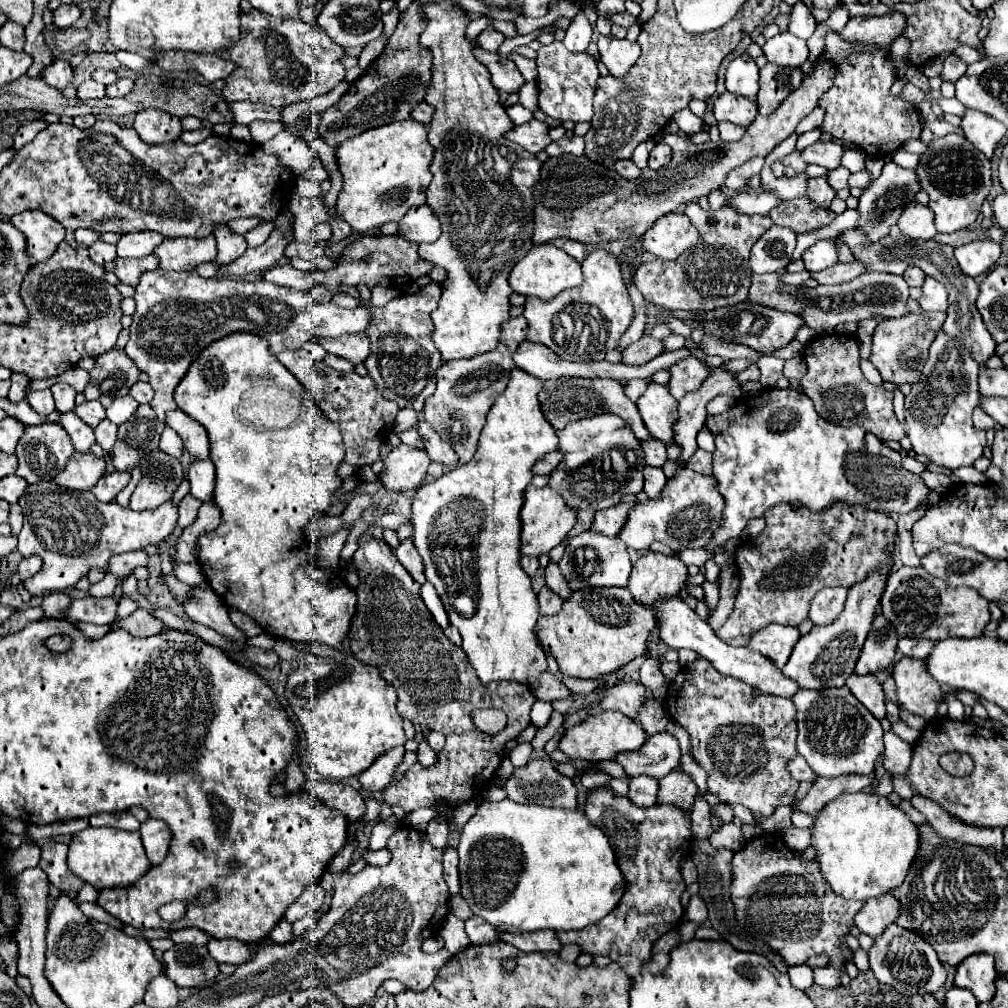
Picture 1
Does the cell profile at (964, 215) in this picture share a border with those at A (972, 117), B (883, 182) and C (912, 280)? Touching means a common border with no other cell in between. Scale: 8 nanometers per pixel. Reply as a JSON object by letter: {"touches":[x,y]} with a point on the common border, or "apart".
{"A":{"touches":[976,147]},"B":{"touches":[918,179]},"C":"apart"}

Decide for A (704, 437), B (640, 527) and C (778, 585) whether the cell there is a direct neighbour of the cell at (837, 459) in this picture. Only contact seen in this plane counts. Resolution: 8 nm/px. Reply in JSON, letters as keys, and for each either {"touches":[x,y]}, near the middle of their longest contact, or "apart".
{"A":{"touches":[714,440]},"B":{"touches":[721,510]},"C":{"touches":[850,503]}}

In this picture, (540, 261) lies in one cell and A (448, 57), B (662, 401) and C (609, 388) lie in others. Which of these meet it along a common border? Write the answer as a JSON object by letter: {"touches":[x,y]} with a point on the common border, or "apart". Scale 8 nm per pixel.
{"A":{"touches":[514,265]},"B":"apart","C":"apart"}

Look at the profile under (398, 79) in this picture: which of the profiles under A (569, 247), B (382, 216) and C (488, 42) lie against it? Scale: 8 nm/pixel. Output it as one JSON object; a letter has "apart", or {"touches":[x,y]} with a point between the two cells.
{"A":"apart","B":{"touches":[373,128]},"C":"apart"}

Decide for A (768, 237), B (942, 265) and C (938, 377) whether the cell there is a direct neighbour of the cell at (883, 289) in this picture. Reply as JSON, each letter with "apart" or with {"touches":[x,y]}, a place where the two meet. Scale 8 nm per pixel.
{"A":{"touches":[766,272]},"B":{"touches":[886,272]},"C":"apart"}

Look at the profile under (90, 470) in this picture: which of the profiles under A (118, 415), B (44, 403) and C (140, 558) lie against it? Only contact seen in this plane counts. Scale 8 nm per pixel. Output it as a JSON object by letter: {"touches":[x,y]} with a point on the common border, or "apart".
{"A":"apart","B":"apart","C":"apart"}

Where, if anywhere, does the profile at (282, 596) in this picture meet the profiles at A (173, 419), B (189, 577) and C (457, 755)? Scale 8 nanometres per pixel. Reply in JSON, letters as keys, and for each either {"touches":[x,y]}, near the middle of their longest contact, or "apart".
{"A":{"touches":[202,426]},"B":{"touches":[202,570]},"C":{"touches":[353,615]}}

